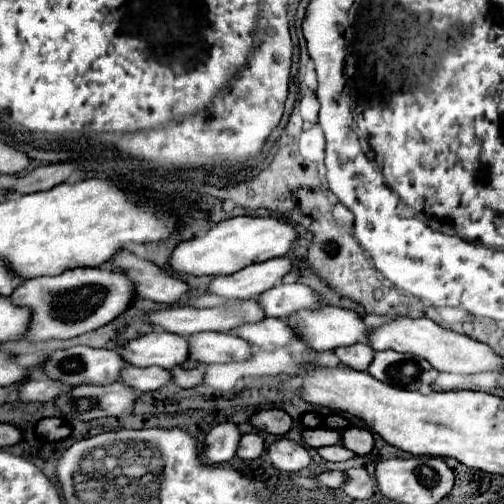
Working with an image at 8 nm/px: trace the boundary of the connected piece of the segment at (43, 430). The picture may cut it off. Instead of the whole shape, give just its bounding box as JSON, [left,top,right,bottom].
[36,417,72,441]

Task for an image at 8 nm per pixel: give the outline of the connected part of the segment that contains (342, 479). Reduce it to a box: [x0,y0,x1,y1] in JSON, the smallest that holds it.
[318,471,346,489]

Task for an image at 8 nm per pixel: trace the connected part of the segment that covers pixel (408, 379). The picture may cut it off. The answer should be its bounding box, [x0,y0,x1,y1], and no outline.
[368,351,438,389]

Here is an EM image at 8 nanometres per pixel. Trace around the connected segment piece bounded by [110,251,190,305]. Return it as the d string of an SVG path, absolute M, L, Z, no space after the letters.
M130 251L116 253L116 257L110 261L110 265L122 269L130 277L130 281L134 283L136 293L140 297L152 299L162 305L174 305L190 291L188 283L166 273L152 261L138 259Z

